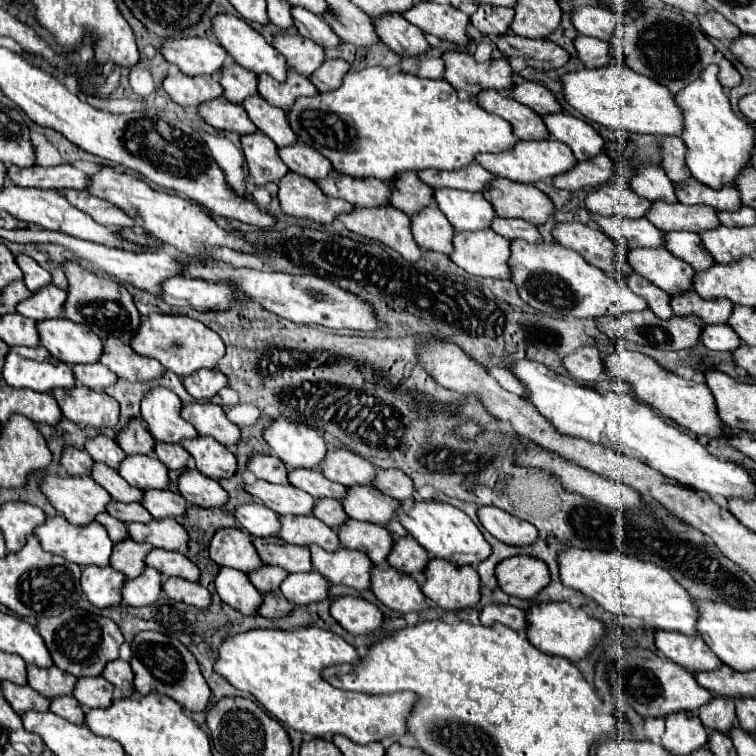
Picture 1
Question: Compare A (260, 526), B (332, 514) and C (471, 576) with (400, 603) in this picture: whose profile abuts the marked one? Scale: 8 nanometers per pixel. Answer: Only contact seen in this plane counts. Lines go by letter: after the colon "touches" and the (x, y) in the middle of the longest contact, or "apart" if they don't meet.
A: apart
B: apart
C: touches (423, 592)

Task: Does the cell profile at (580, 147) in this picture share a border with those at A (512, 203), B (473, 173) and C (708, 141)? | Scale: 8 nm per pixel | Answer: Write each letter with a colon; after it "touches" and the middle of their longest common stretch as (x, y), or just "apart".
A: apart
B: apart
C: apart

